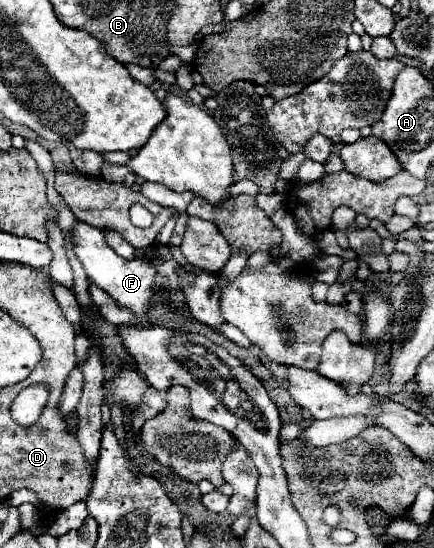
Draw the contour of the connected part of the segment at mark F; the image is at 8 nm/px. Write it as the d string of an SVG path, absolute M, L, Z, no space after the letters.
M76 221L74 229L72 229L72 245L74 245L74 255L82 261L84 269L86 269L86 275L88 279L92 279L98 287L102 287L108 295L112 295L120 305L126 305L126 307L132 307L136 317L140 319L140 323L146 323L148 317L146 317L146 311L148 311L148 301L152 299L152 293L154 293L154 273L156 273L156 267L150 263L150 261L140 261L140 257L136 257L138 261L126 261L126 259L120 259L116 255L116 251L106 243L106 237L102 233L102 229L96 229L84 221Z

